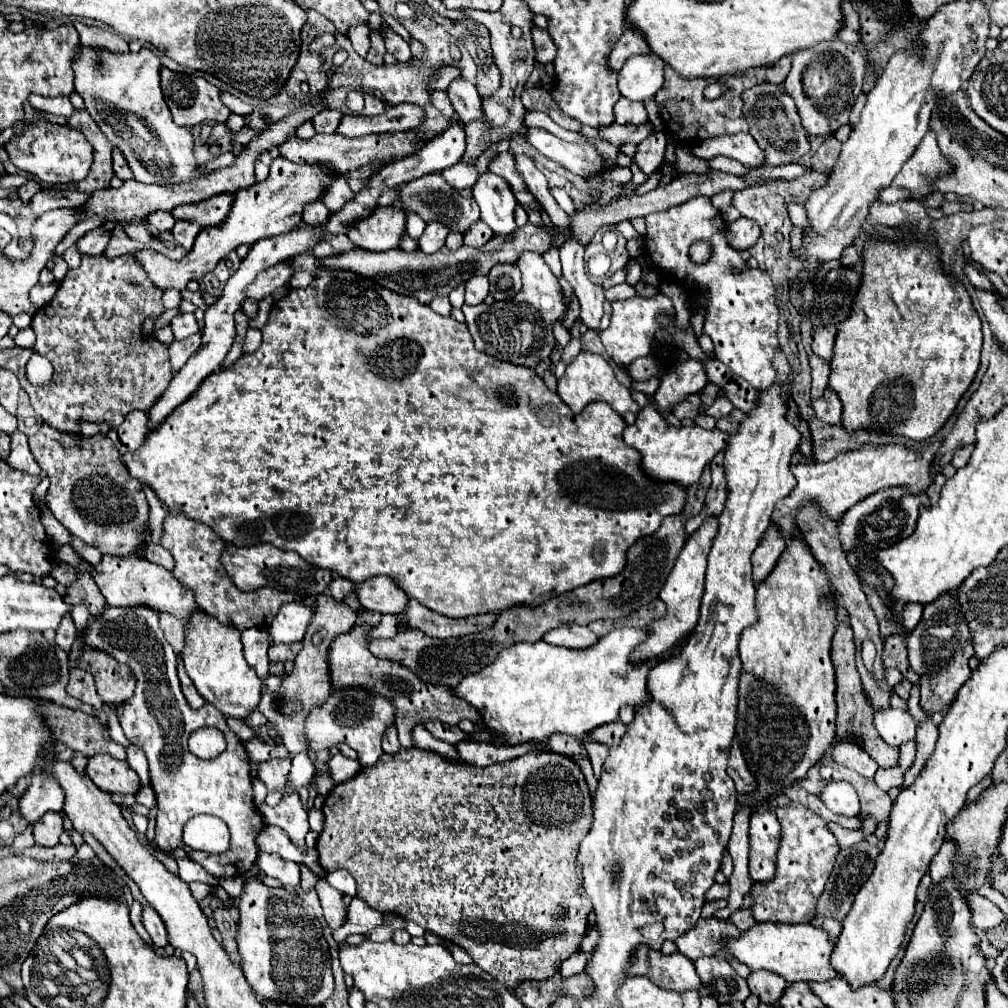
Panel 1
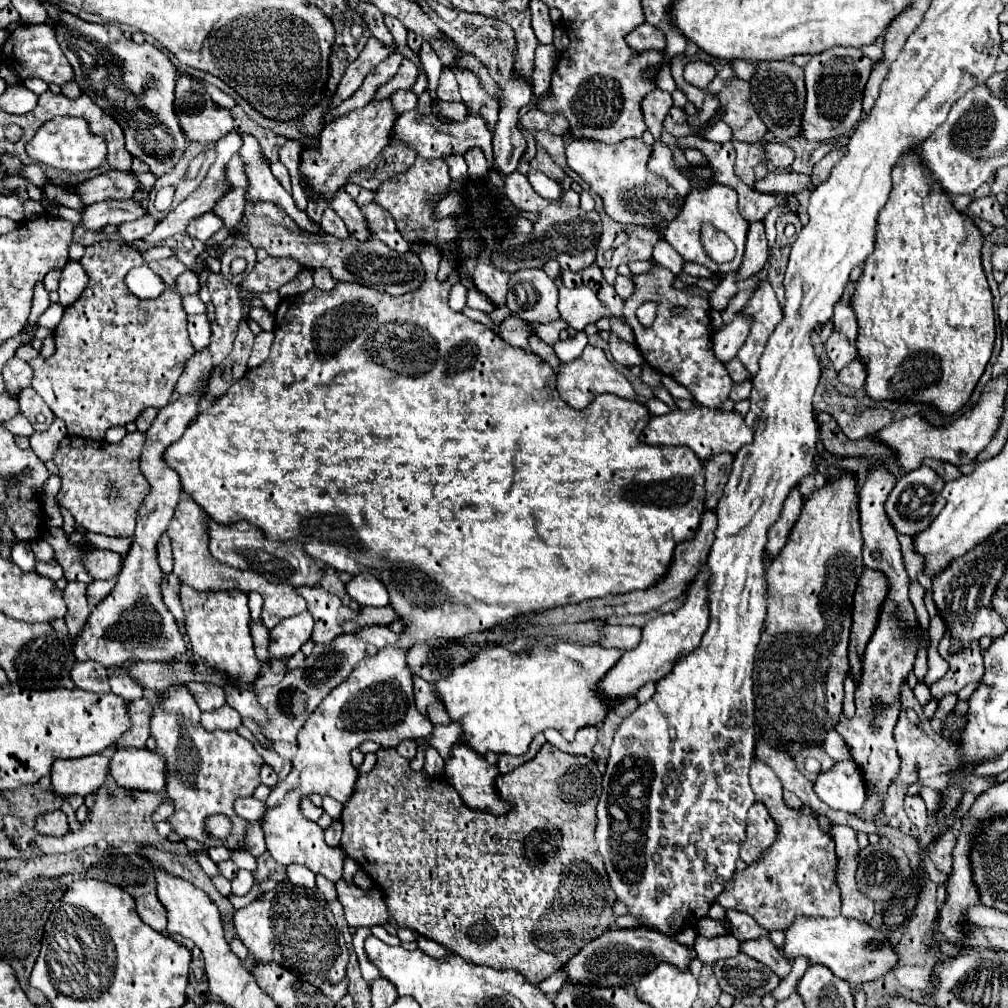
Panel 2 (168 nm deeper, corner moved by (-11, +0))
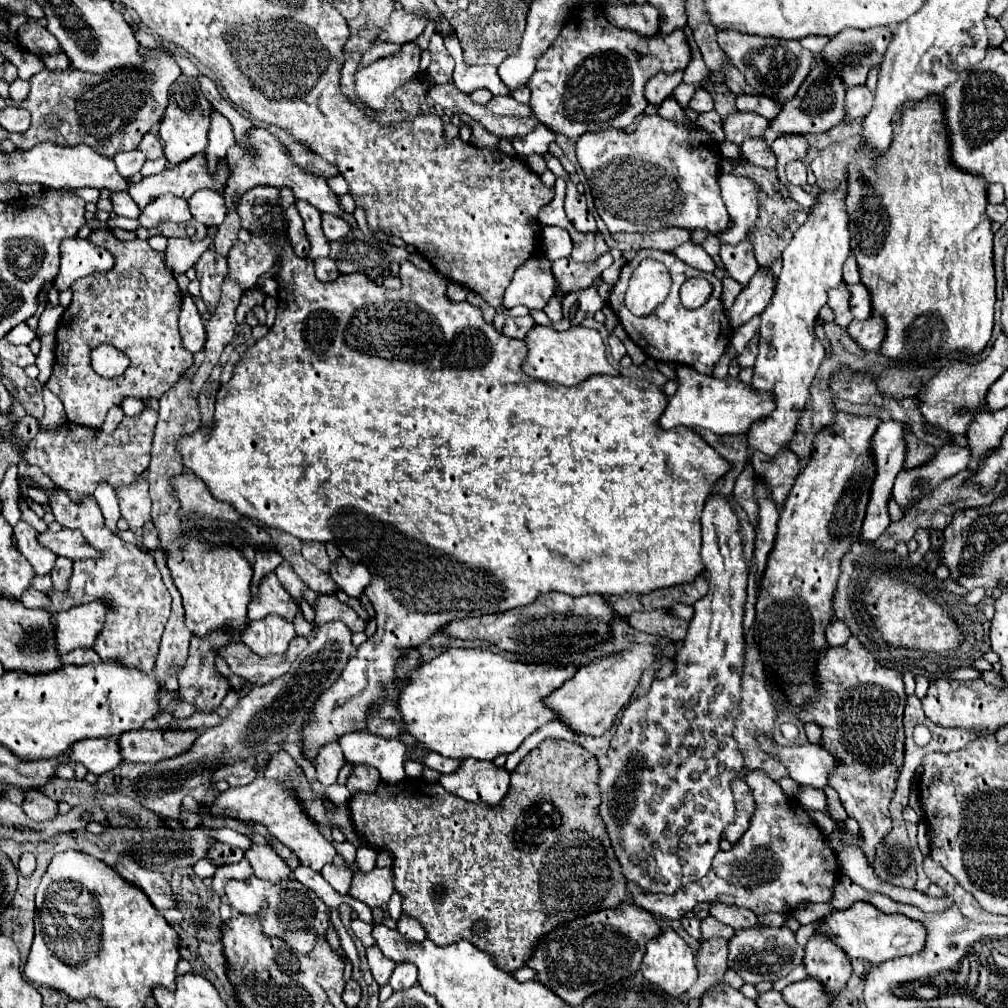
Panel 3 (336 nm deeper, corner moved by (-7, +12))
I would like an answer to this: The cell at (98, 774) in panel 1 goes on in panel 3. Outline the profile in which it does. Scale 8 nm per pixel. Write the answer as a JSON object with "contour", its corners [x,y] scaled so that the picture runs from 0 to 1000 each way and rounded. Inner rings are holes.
{"contour":[[[134,724],[118,732],[126,756],[158,756],[186,746],[197,732],[197,724]]]}

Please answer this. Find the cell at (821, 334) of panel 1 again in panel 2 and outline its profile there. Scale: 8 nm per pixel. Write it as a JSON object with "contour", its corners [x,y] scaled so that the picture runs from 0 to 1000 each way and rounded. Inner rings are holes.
{"contour":[[[832,300],[828,304],[828,312],[826,312],[824,319],[826,319],[826,329],[838,331],[838,335],[844,339],[848,337],[848,312],[844,310],[844,304]]]}

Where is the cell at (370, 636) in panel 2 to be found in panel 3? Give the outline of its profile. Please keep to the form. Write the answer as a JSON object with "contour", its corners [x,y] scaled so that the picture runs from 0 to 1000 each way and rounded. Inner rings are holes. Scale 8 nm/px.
{"contour":[[[314,591],[313,595],[313,621],[320,621],[328,615],[340,615],[340,619],[344,619],[344,623],[348,627],[360,627],[362,625],[362,617],[352,609],[350,603],[346,603],[344,599],[338,599],[332,591]]]}

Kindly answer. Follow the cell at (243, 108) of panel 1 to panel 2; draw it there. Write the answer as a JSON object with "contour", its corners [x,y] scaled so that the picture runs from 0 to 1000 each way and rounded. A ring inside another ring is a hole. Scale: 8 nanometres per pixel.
{"contour":[[[201,81],[201,85],[205,87],[205,91],[211,95],[211,99],[217,103],[217,105],[223,105],[223,107],[231,107],[235,101],[227,95],[227,93],[223,93],[223,91],[219,91],[217,87],[213,87],[211,83],[205,83],[205,81]]]}

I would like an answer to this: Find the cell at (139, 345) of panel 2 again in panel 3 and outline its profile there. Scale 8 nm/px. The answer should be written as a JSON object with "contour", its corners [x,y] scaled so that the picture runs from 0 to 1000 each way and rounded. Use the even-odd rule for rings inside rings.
{"contour":[[[94,228],[88,238],[98,244],[106,244],[106,248],[110,248],[110,252],[114,254],[114,264],[110,270],[104,272],[92,270],[90,274],[78,276],[72,282],[72,298],[64,308],[57,325],[57,345],[55,345],[57,357],[53,363],[53,371],[47,379],[47,385],[63,399],[68,419],[88,423],[88,425],[100,425],[106,409],[112,403],[118,403],[124,393],[132,393],[140,397],[146,395],[158,397],[166,387],[172,385],[172,381],[191,361],[191,351],[182,347],[178,337],[176,315],[178,315],[178,306],[182,296],[180,296],[180,288],[176,286],[174,274],[162,262],[162,252],[154,250],[146,242],[146,238],[134,236],[128,240],[120,240],[108,228]],[[98,341],[112,341],[114,345],[126,351],[130,361],[124,367],[124,371],[116,375],[100,375],[90,365],[88,349]]]}

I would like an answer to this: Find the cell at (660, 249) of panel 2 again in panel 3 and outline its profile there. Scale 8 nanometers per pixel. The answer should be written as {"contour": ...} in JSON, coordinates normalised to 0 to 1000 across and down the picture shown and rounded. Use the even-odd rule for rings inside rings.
{"contour":[[[680,240],[680,242],[676,242],[674,246],[670,246],[668,250],[670,250],[678,260],[686,262],[686,264],[691,266],[691,268],[697,268],[697,270],[707,270],[707,268],[709,268],[707,256],[705,256],[693,242]]]}

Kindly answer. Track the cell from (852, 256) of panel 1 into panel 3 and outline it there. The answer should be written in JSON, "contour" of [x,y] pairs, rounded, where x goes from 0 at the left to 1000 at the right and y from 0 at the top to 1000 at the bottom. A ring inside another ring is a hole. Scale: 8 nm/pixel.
{"contour":[[[842,254],[842,258],[838,260],[836,276],[840,278],[840,282],[850,282],[852,280],[852,266],[850,266],[850,258],[846,254]]]}

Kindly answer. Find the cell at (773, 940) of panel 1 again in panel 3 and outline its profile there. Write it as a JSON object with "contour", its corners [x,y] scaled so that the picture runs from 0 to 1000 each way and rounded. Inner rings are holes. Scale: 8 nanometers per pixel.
{"contour":[[[848,895],[838,905],[826,905],[822,911],[818,911],[816,919],[811,923],[826,925],[828,935],[840,944],[840,948],[856,950],[858,954],[864,954],[864,956],[874,956],[890,948],[910,946],[918,940],[918,935],[920,935],[920,921],[916,915],[904,913],[898,907],[878,907],[858,895]]]}

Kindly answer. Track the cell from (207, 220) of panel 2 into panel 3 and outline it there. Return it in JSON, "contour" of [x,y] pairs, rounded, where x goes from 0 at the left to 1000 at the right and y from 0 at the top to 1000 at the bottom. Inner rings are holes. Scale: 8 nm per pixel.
{"contour":[[[197,188],[188,196],[189,212],[195,220],[203,224],[217,224],[225,214],[225,204],[221,194],[217,190],[209,188]]]}

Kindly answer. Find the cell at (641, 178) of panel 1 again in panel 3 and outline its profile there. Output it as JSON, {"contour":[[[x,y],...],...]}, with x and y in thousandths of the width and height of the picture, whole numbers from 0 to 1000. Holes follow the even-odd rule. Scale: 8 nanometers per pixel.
{"contour":[[[672,69],[668,73],[660,73],[660,71],[650,73],[640,85],[642,101],[654,105],[676,83],[676,77],[678,77],[678,69]]]}

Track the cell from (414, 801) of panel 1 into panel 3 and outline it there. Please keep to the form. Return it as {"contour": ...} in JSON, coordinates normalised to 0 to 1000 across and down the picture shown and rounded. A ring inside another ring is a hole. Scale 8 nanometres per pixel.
{"contour":[[[543,732],[507,766],[505,784],[493,800],[461,796],[441,786],[436,778],[404,774],[398,778],[400,786],[394,780],[378,778],[372,788],[350,790],[346,804],[352,823],[362,837],[390,847],[392,883],[400,891],[400,907],[412,909],[424,923],[426,933],[436,938],[465,933],[489,948],[499,964],[511,964],[521,958],[527,940],[551,917],[610,901],[622,893],[620,869],[594,808],[592,776],[594,760],[586,746],[572,736]],[[434,877],[441,879],[439,893],[428,889]]]}

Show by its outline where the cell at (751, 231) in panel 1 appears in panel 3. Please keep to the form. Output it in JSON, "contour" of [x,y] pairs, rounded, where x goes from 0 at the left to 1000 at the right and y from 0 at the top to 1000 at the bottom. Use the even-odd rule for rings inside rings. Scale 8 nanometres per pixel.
{"contour":[[[735,238],[733,242],[729,244],[723,244],[723,242],[717,242],[715,244],[715,256],[717,256],[717,262],[723,270],[723,274],[727,278],[731,278],[733,282],[741,282],[745,278],[745,274],[753,268],[753,262],[749,260],[749,254],[747,254],[747,244],[745,240],[741,238]]]}

